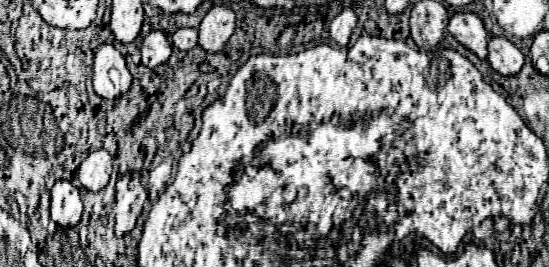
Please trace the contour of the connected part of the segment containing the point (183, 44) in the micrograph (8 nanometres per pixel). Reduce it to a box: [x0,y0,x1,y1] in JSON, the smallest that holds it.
[172,28,198,50]

